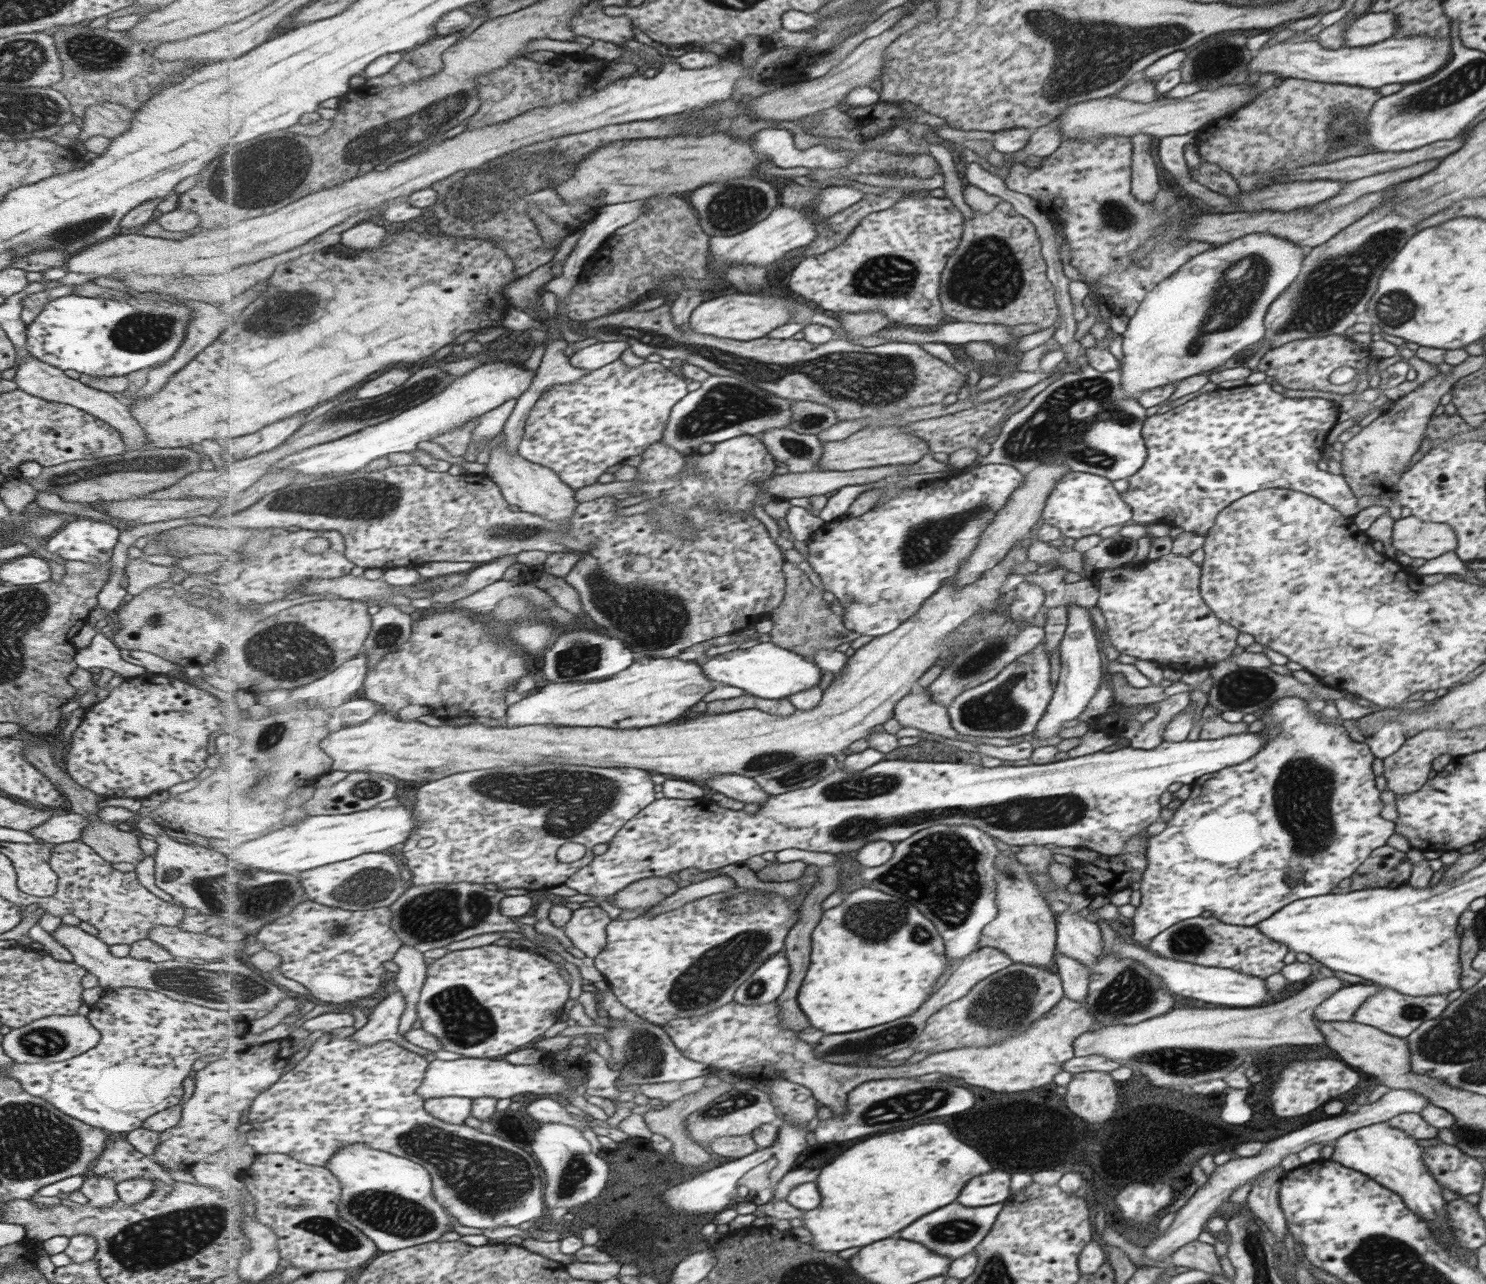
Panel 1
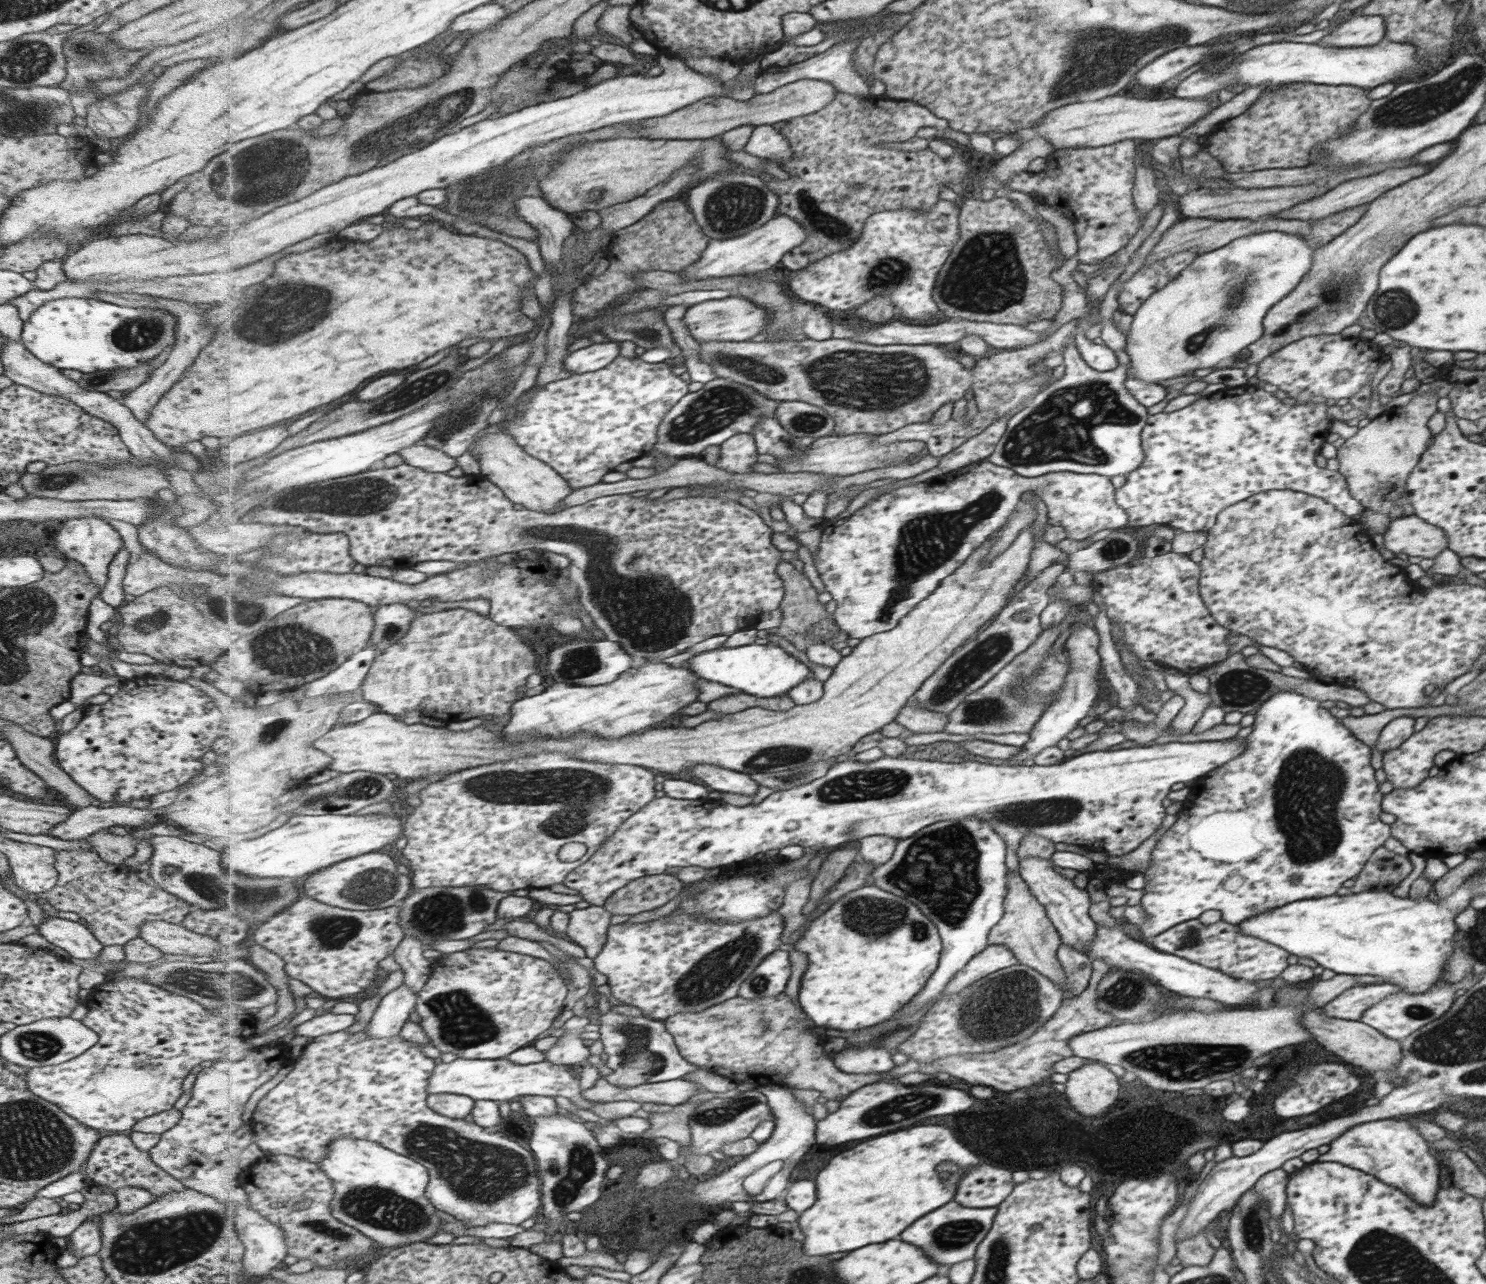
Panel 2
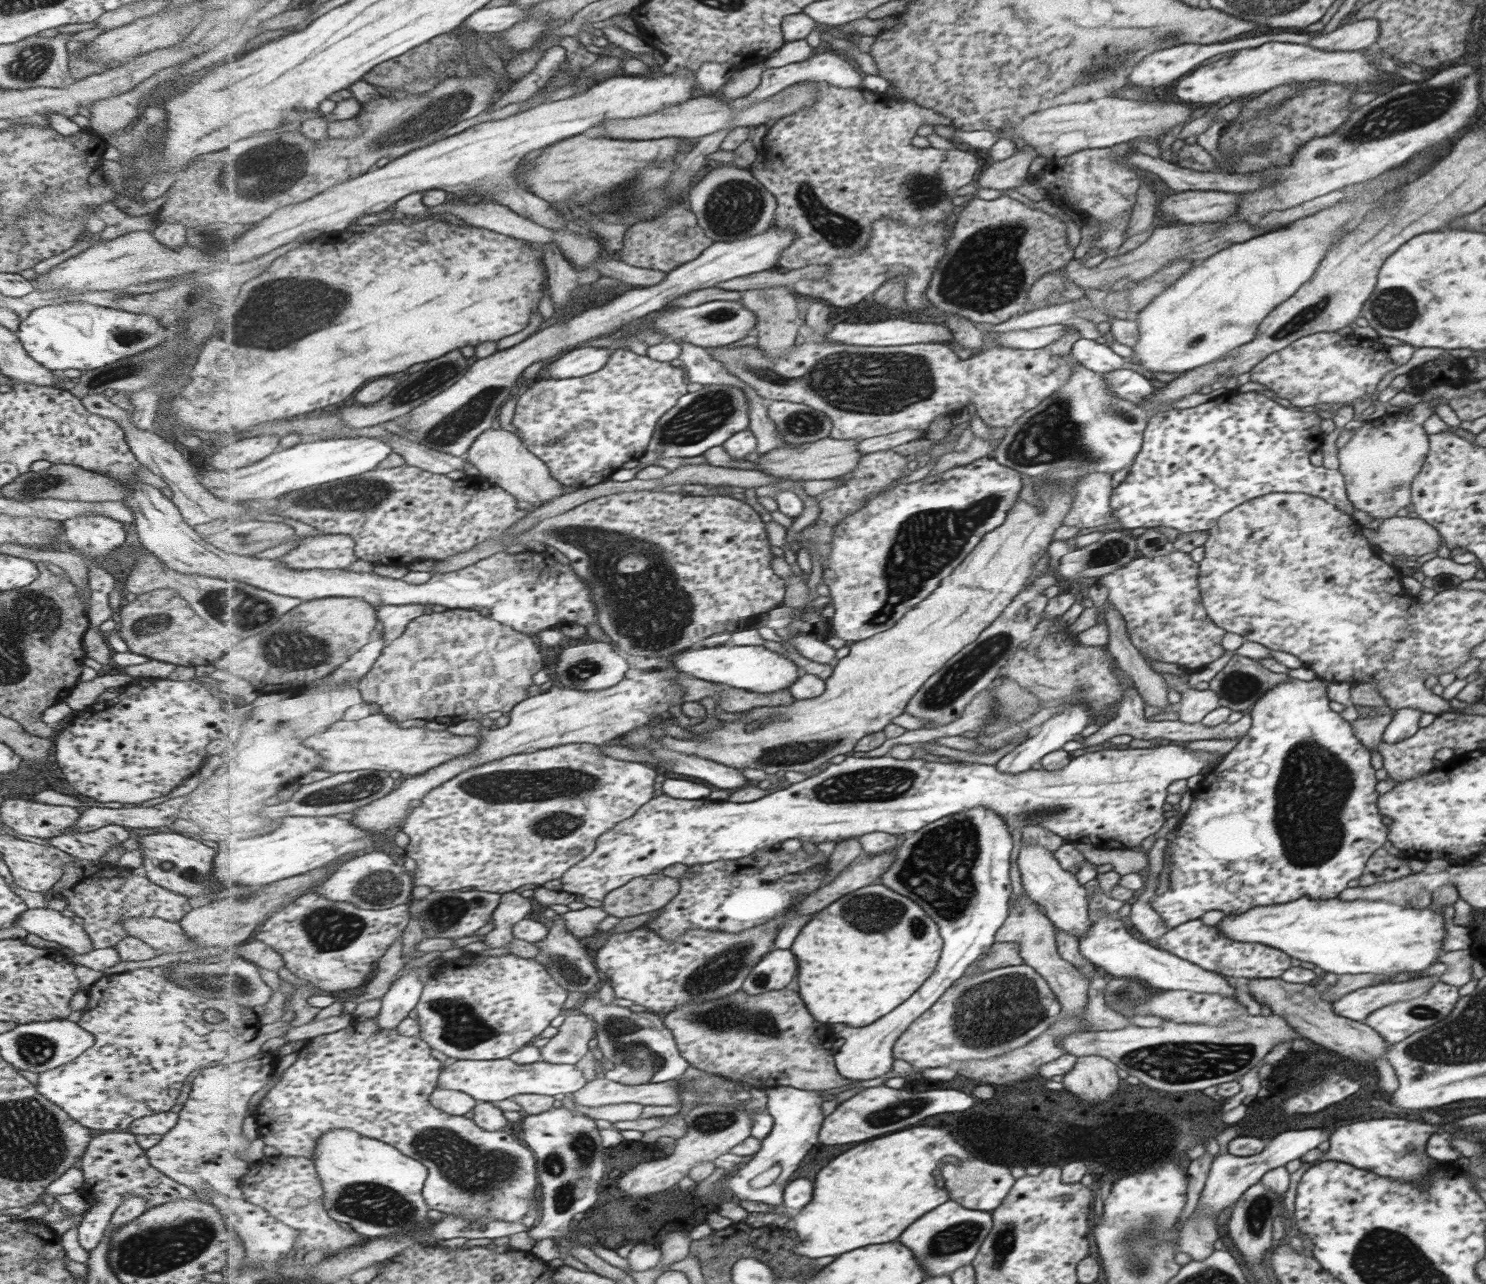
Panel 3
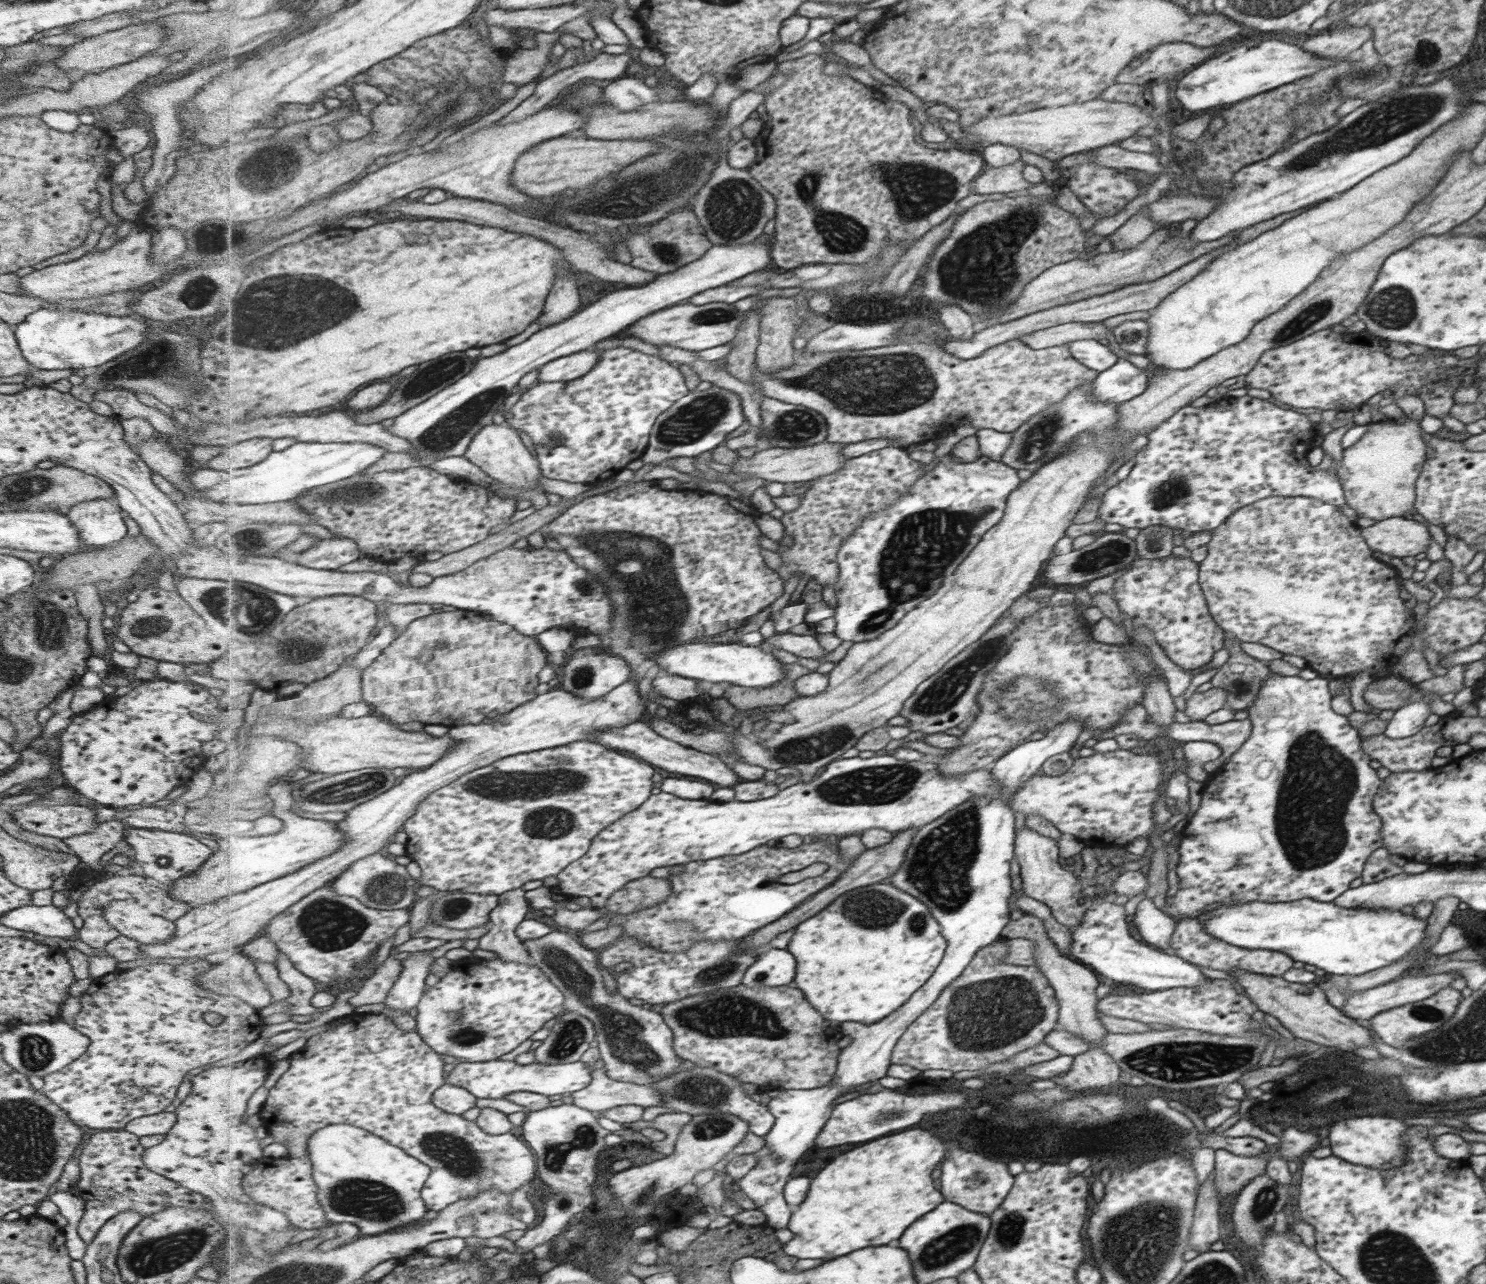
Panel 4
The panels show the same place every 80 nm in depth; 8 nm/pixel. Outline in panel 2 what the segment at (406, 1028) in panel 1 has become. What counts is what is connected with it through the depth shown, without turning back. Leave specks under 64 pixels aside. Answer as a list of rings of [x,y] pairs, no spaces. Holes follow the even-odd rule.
[[[405,936],[394,955],[402,966],[403,983],[408,984],[417,994],[430,979],[434,961],[423,956],[424,944],[415,936]]]

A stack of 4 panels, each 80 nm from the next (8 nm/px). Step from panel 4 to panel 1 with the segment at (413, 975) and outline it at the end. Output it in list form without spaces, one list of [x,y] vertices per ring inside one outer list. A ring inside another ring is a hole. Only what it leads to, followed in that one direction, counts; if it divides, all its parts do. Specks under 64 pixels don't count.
[[[396,990],[390,993],[372,1009],[367,1024],[357,1030],[351,1037],[366,1045],[390,1040],[423,1056],[433,1053],[433,1051],[407,1041],[400,1033],[401,1017],[407,1010],[407,1003],[403,992]]]

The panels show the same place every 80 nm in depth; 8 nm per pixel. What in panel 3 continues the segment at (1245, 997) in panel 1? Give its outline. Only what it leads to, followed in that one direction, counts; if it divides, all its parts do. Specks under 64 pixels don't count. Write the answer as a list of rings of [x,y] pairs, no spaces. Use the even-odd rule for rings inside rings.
[[[1095,878],[1083,884],[1083,887],[1087,889],[1089,897],[1087,917],[1091,925],[1087,934],[1083,934],[1077,940],[1078,951],[1085,960],[1094,964],[1094,967],[1102,968],[1102,971],[1112,978],[1136,978],[1144,982],[1149,989],[1159,988],[1159,990],[1165,991],[1189,991],[1234,997],[1233,987],[1225,981],[1223,975],[1203,970],[1196,964],[1179,958],[1176,954],[1169,954],[1169,952],[1157,948],[1153,943],[1143,943],[1133,938],[1127,932],[1126,921],[1116,914],[1124,902],[1110,898],[1102,892],[1095,892],[1094,889],[1098,887]]]

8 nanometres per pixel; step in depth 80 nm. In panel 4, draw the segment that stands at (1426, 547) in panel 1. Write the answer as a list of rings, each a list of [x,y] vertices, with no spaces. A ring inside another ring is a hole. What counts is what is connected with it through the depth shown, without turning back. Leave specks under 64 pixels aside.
[[[1395,516],[1375,521],[1371,526],[1361,528],[1369,548],[1391,557],[1421,557],[1431,536],[1427,527],[1413,519]]]

